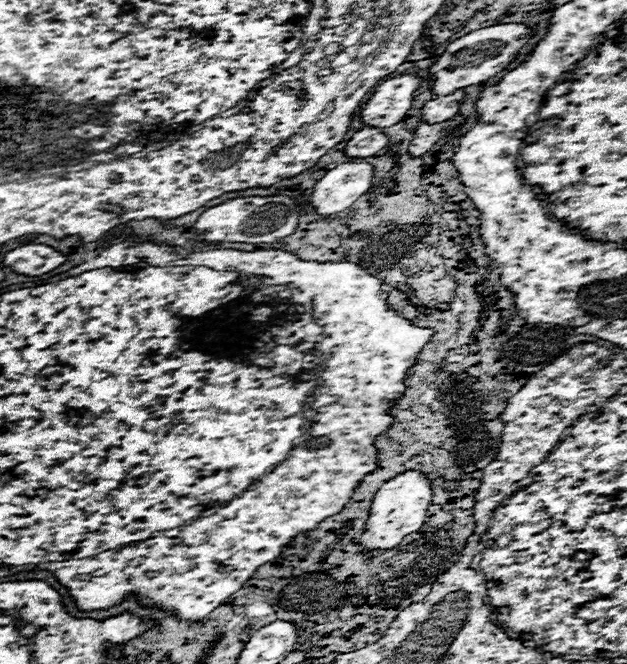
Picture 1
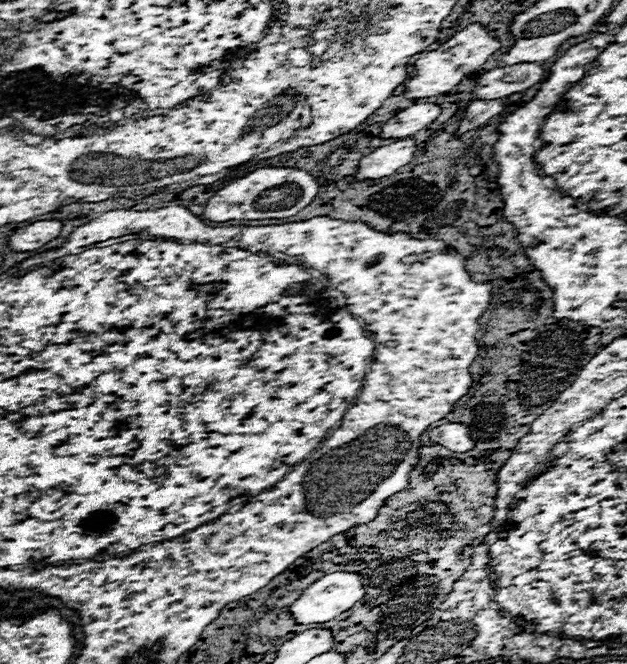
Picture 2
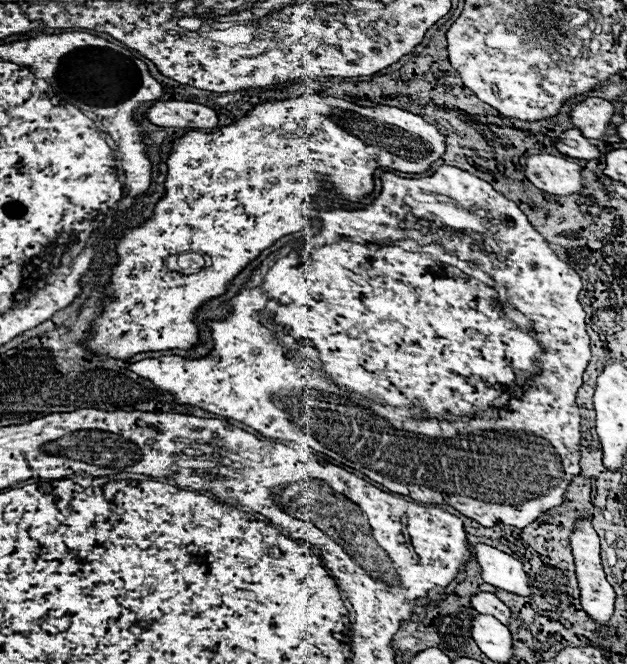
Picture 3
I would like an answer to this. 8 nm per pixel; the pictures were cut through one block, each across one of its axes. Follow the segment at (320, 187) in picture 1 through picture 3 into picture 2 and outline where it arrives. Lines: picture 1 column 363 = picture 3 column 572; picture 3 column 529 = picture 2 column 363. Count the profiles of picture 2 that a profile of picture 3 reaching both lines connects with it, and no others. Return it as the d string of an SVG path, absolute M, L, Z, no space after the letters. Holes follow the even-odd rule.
M414 138L396 140L394 144L382 146L360 160L360 168L356 172L358 180L376 180L394 174L398 168L406 166L416 152Z

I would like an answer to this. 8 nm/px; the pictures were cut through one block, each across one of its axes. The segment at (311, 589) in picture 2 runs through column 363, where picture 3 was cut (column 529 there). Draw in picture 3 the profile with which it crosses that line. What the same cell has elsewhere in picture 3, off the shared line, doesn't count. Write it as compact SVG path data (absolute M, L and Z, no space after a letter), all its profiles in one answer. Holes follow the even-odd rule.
M476 544L474 550L476 550L476 560L482 568L482 578L488 584L518 596L526 596L526 598L532 596L528 574L524 572L522 564L516 558L486 544Z

